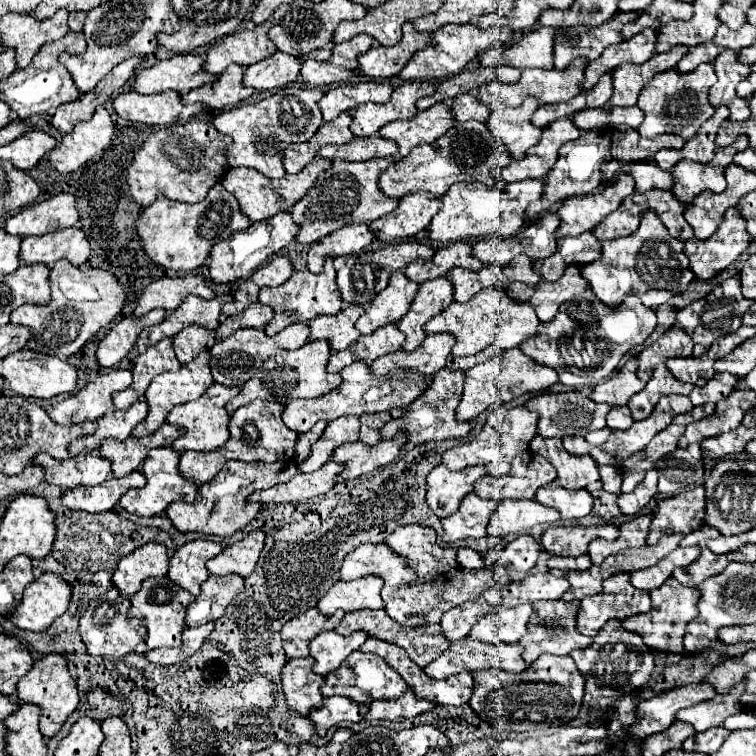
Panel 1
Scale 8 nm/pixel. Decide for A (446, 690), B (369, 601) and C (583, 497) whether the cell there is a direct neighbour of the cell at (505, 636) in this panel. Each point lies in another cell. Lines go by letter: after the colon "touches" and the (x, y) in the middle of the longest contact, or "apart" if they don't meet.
A: apart
B: apart
C: apart

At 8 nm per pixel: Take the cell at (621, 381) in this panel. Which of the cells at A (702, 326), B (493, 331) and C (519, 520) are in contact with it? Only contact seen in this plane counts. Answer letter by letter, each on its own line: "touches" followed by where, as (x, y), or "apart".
A: apart
B: apart
C: apart

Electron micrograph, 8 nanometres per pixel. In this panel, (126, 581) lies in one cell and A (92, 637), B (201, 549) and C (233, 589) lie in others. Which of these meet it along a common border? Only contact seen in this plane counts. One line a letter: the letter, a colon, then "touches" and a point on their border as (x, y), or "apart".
A: touches (120, 593)
B: touches (168, 565)
C: apart

